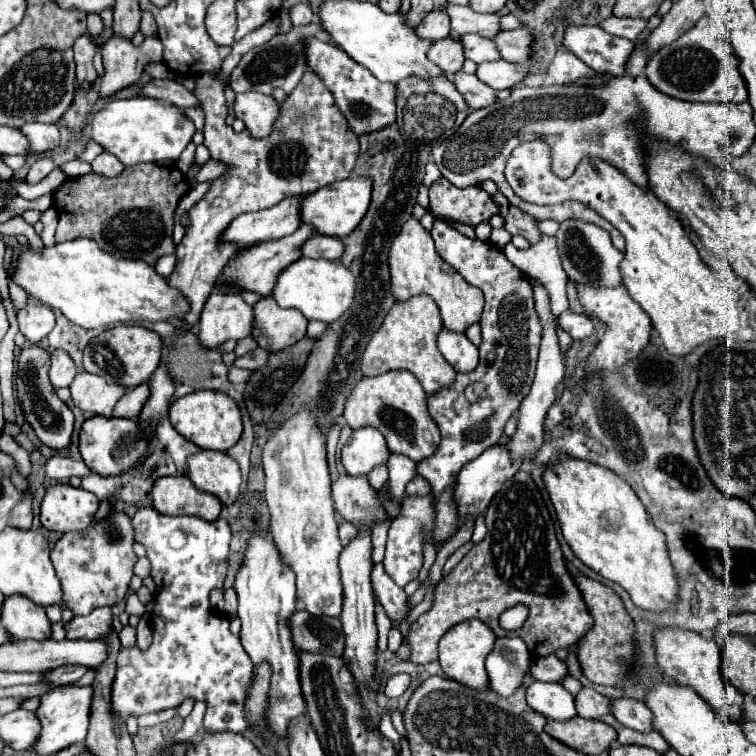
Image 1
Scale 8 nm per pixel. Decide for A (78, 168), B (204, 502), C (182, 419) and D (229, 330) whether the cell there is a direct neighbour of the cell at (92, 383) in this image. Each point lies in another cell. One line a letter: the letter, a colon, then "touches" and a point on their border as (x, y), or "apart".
A: apart
B: apart
C: apart
D: apart

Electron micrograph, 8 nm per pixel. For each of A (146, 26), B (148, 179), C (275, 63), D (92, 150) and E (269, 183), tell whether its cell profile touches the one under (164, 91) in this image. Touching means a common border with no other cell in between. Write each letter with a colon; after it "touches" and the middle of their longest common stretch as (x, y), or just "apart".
A: apart
B: apart
C: apart
D: apart
E: touches (196, 98)

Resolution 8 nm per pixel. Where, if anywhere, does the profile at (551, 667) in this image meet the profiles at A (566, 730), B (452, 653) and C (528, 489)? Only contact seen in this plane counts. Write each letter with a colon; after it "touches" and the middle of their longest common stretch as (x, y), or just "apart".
A: apart
B: apart
C: touches (543, 656)

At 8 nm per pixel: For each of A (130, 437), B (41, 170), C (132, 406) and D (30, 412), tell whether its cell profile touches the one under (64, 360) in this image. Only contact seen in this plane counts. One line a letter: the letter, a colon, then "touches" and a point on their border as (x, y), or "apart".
A: apart
B: apart
C: apart
D: touches (49, 370)

